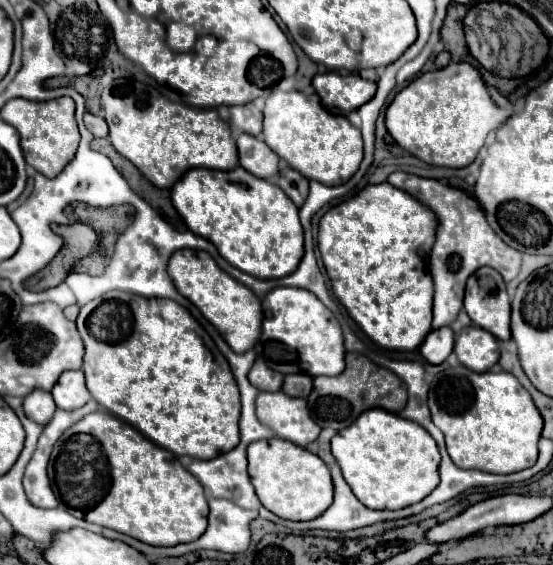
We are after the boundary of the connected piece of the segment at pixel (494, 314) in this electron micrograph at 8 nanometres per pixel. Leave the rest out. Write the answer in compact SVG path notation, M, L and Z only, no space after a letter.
M484 266L470 276L464 310L476 326L488 330L498 340L510 340L510 300L506 284L494 268Z

